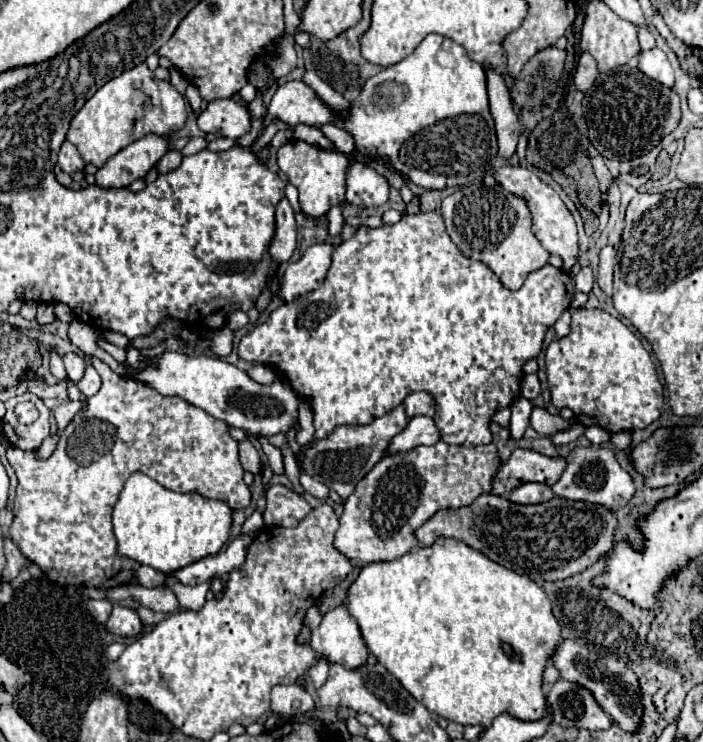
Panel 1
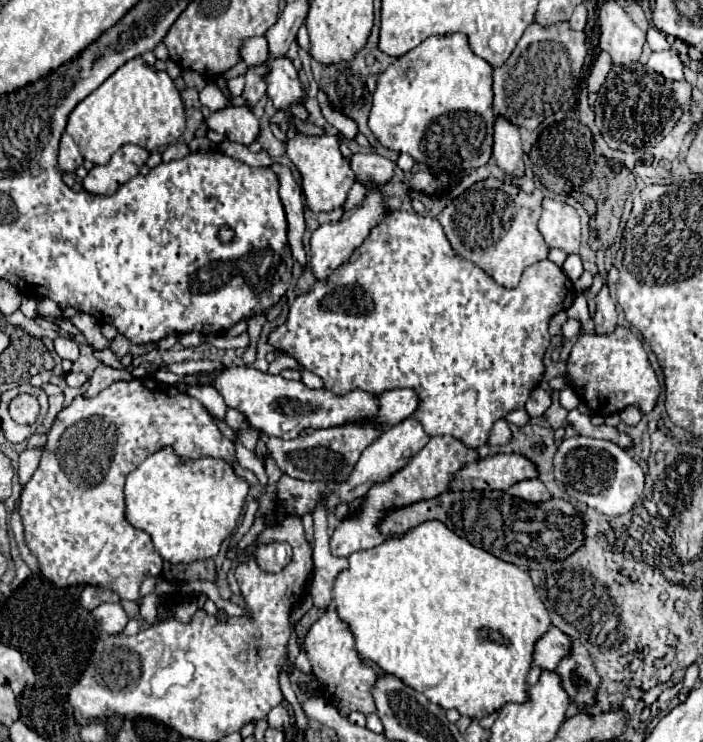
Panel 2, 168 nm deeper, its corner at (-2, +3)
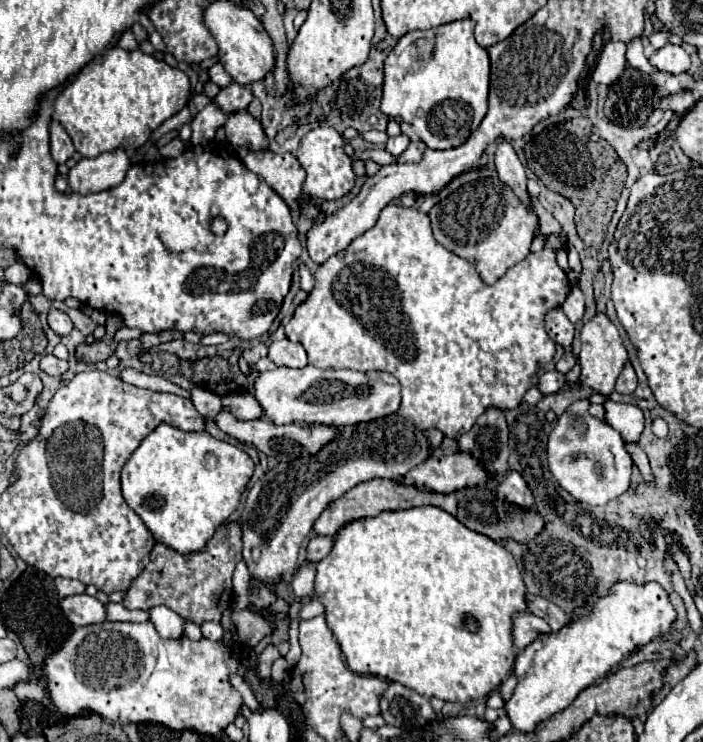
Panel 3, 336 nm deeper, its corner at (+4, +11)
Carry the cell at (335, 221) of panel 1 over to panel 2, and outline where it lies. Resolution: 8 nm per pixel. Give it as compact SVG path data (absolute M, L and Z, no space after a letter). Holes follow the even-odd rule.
M356 181L356 183L352 185L352 189L350 189L350 193L348 193L346 203L342 205L342 209L344 209L344 211L350 211L350 209L358 207L358 205L362 203L362 199L364 199L364 193L366 193L366 191L370 191L370 189L374 189L374 187L372 187L372 185L368 185L368 187L366 187L366 185L362 185L362 183L358 183L358 181Z

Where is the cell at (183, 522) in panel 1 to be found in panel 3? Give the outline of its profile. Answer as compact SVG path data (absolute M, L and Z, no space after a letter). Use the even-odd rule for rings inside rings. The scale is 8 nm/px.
M160 423L122 467L122 495L156 541L178 553L204 551L214 531L232 515L254 473L254 461L208 431L182 431Z

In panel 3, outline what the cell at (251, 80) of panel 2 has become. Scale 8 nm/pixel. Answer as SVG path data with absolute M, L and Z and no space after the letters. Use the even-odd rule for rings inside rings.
M230 83L228 87L222 87L220 93L212 99L226 115L232 115L236 111L244 111L250 101L254 99L252 91L244 85L236 85L236 83Z

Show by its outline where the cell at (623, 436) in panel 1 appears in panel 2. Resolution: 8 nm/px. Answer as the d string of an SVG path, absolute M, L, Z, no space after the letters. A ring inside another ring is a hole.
M626 407L624 411L620 411L620 421L626 425L638 425L640 423L640 411L636 407Z

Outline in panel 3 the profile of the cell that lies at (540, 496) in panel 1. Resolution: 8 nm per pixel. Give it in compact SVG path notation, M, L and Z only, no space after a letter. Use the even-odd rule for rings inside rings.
M508 471L504 475L502 483L498 483L498 487L496 487L496 493L498 493L500 499L504 499L508 503L514 503L518 507L524 507L524 509L532 509L534 507L532 491L528 489L526 481L516 471Z

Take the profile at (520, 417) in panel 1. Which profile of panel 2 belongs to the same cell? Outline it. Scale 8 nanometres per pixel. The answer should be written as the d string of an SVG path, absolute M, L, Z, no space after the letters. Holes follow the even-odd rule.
M536 387L530 395L530 399L526 401L526 411L528 411L530 419L542 417L548 407L550 407L550 393L544 391L542 387Z

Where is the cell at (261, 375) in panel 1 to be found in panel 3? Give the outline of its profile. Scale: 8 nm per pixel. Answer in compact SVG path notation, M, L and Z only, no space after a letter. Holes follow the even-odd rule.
M282 339L282 341L272 341L268 347L268 357L270 361L274 361L276 365L284 365L284 367L304 367L308 365L306 361L306 351L300 343L294 343L290 339Z

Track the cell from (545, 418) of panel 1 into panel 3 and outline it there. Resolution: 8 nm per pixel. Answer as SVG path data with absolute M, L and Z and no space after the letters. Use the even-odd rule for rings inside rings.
M626 445L626 449L628 449L628 453L630 453L634 465L640 469L644 481L646 481L646 483L652 483L652 481L654 481L654 475L652 475L652 469L650 469L648 457L646 457L646 453L640 449L640 445Z

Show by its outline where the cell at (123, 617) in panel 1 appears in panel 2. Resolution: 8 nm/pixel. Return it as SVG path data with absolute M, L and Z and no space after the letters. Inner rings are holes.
M102 603L98 609L92 611L92 615L98 621L100 629L104 633L108 633L108 635L122 633L126 623L128 623L128 619L130 619L120 603Z

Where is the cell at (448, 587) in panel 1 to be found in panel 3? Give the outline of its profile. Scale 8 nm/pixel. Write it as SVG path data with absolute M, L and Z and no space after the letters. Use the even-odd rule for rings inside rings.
M412 507L404 511L382 511L376 517L354 519L346 523L334 535L334 547L330 555L316 563L316 577L314 577L314 593L316 599L324 605L326 623L332 629L334 637L340 643L340 649L346 657L346 663L352 671L362 675L376 675L388 681L398 681L410 689L416 689L424 697L438 697L442 701L460 701L468 703L474 699L486 697L494 687L498 687L514 665L514 645L512 645L512 615L516 611L526 611L524 593L526 585L520 577L520 569L516 569L514 557L504 549L502 543L476 533L462 525L454 515L446 513L440 507Z

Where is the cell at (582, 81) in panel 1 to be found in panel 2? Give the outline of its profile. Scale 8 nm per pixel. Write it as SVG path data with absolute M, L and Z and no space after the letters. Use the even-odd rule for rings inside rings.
M602 51L598 55L598 59L592 63L592 69L590 69L590 75L588 75L588 91L598 91L610 69L612 69L610 55Z

